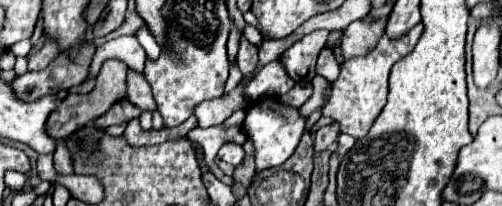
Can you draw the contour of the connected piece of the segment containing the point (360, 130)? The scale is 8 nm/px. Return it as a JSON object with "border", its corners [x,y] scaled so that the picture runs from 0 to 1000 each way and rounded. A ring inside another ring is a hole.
{"border":[[[829,117],[809,175],[801,184],[773,184],[769,165],[749,204],[749,223],[729,272],[705,272],[681,311],[677,369],[661,417],[657,495],[645,515],[641,553],[665,573],[677,602],[677,631],[705,660],[709,675],[733,650],[737,612],[745,602],[749,563],[761,544],[773,466],[773,359],[785,301],[805,282],[833,204],[845,126]]]}

